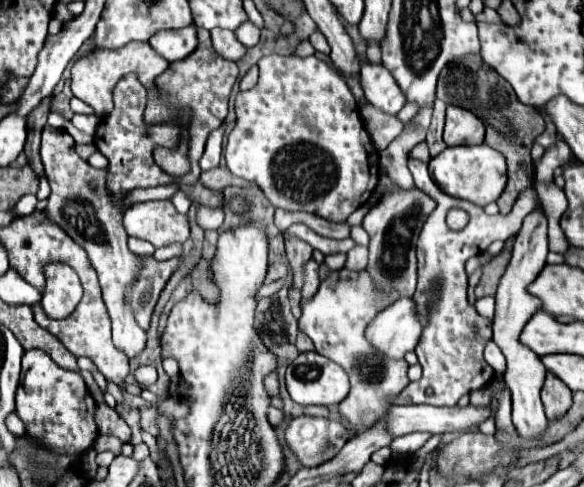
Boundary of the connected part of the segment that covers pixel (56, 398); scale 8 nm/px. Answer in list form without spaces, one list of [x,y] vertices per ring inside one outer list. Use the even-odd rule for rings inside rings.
[[[27,350],[23,354],[21,382],[17,388],[17,416],[25,422],[27,434],[61,454],[81,454],[95,440],[97,426],[93,412],[97,408],[79,372],[69,372],[49,358],[43,350]]]

